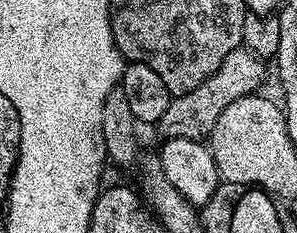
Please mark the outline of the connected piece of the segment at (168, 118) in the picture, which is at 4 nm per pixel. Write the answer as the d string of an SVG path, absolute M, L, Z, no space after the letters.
M239 49L232 52L222 62L220 69L216 69L216 73L212 73L203 83L196 85L192 93L171 98L164 117L156 124L157 130L162 130L166 139L205 140L216 125L216 117L220 117L220 113L224 113L224 109L232 105L232 101L255 94L261 88L258 86L266 75L266 67L267 64L251 51Z

